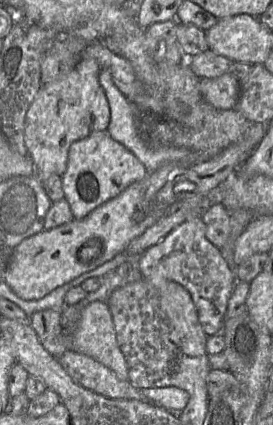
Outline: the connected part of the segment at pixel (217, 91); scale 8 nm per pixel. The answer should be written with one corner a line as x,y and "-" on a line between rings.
231,73
216,78
201,78
199,90
206,102
219,110
238,107
240,81

